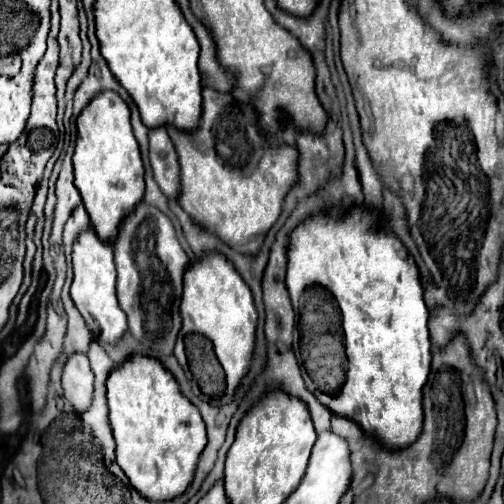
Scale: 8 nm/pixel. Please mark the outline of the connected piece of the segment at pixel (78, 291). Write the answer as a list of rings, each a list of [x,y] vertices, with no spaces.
[[[86,228],[78,234],[74,246],[72,246],[72,268],[74,268],[74,280],[70,288],[70,296],[84,316],[86,324],[90,326],[94,336],[102,336],[106,342],[116,342],[126,330],[126,316],[120,310],[118,298],[116,298],[116,268],[112,260],[112,244],[104,242],[96,236],[94,228]]]

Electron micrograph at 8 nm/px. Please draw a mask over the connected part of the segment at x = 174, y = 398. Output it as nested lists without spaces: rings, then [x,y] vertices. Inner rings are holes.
[[[132,354],[108,374],[106,398],[110,408],[110,424],[116,440],[116,462],[130,478],[130,484],[150,500],[172,500],[186,492],[192,482],[198,456],[206,446],[206,428],[200,410],[180,392],[170,370],[156,358]]]

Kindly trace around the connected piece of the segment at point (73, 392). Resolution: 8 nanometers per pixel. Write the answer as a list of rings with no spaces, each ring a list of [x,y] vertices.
[[[72,354],[62,368],[62,388],[66,400],[74,410],[88,410],[94,390],[94,374],[90,370],[86,354]]]

